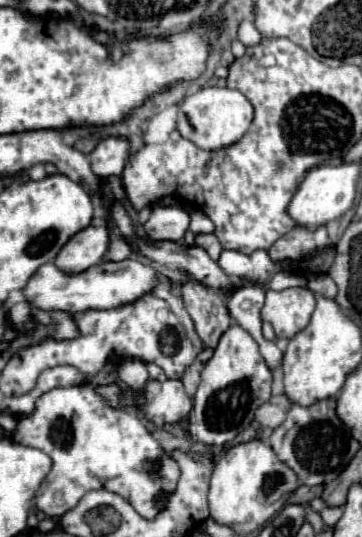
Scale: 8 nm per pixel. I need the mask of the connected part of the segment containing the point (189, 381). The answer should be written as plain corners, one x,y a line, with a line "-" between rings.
197,358
187,370
185,370
185,374
183,374
183,386
185,386
185,390
187,390
187,394
193,398
195,396
195,390
197,390
197,386
199,386
199,374
201,374
201,368
203,368
203,362

